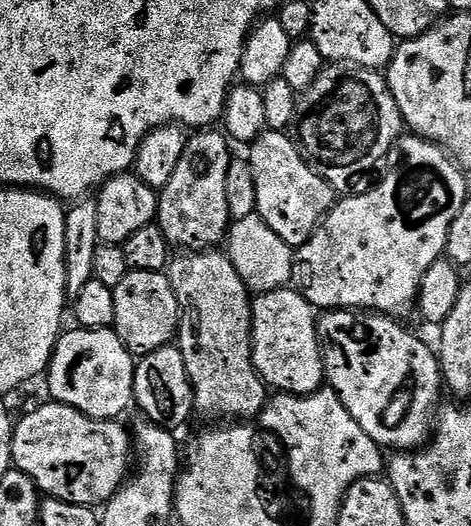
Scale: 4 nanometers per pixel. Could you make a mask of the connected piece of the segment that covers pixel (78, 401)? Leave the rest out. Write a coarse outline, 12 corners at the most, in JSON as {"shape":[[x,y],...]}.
{"shape":[[114,329],[60,333],[54,401],[97,420],[132,409],[135,363]]}

